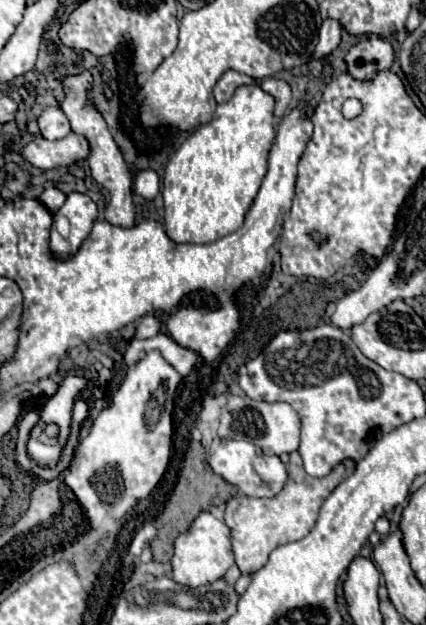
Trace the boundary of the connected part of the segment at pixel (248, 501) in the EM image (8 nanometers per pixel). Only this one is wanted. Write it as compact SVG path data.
M292 452L290 462L288 462L288 482L278 496L274 498L248 498L248 496L232 498L226 504L224 520L232 530L232 550L234 550L240 572L242 574L258 572L268 562L268 556L276 546L304 538L314 528L322 502L332 494L332 490L344 478L352 474L352 470L354 470L354 462L346 460L338 464L328 476L312 478L306 474L300 462L300 454Z

